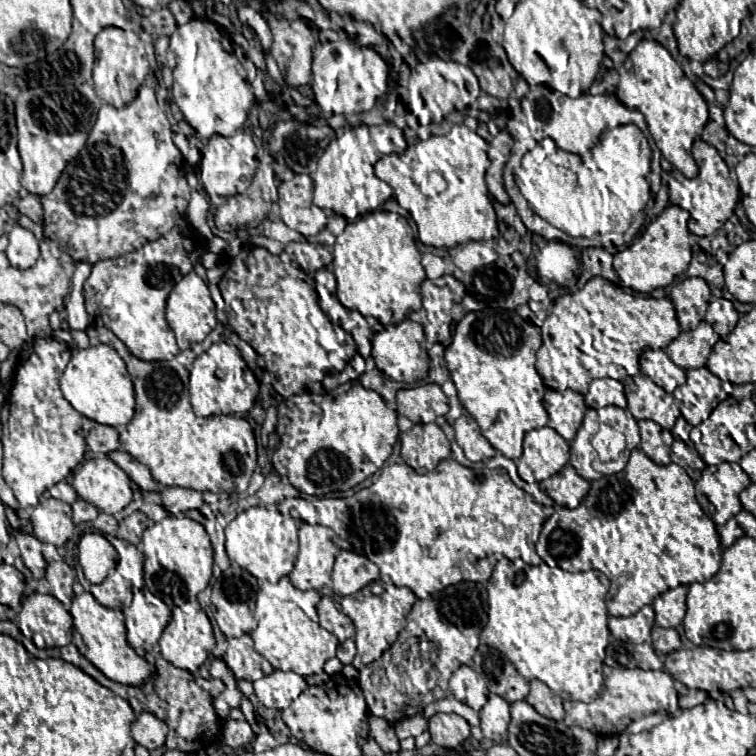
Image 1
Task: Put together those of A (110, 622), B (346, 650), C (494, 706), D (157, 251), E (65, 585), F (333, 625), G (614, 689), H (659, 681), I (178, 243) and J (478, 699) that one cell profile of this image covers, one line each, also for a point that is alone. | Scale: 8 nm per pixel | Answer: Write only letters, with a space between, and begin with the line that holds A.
A
B
C
D I
E
F
G H
J

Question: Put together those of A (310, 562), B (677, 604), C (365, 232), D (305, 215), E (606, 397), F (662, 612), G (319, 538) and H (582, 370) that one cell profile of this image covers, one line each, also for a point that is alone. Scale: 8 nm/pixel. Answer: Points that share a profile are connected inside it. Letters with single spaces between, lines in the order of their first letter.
A G
B F
C
D
E
H

